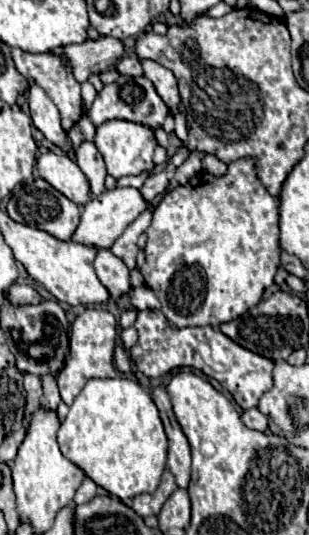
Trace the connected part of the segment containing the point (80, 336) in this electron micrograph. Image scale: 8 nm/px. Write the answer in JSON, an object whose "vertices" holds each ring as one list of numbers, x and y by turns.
{"vertices":[[86,309,82,315,76,317,76,321,70,327,70,357,66,359,64,369,58,373,58,389,60,397,66,405,70,405,76,395,82,391,86,381,100,377,116,377,114,367,114,348,116,342,116,319,112,313,102,309]]}

